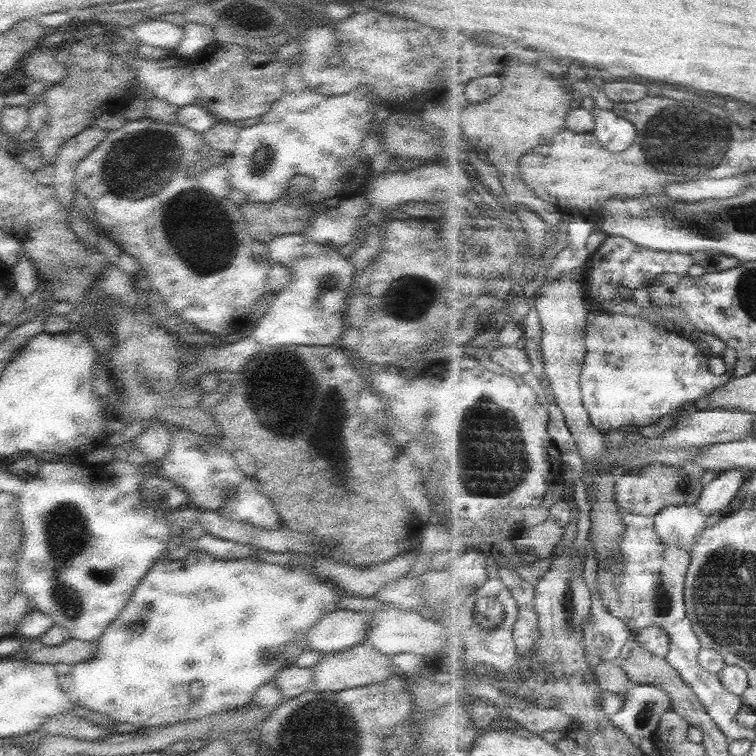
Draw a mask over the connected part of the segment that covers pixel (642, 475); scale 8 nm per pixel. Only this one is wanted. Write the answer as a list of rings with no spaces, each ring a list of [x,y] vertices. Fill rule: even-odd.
[[[652,463],[628,472],[616,484],[616,501],[625,513],[656,516],[669,506],[698,505],[705,492],[704,482],[694,480],[684,467],[672,467],[662,463]]]

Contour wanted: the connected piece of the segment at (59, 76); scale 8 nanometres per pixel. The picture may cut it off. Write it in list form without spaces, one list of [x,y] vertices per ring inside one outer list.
[[[35,51],[23,62],[18,69],[19,73],[30,76],[35,81],[47,80],[50,84],[58,84],[67,74],[67,68],[56,60],[52,51]]]

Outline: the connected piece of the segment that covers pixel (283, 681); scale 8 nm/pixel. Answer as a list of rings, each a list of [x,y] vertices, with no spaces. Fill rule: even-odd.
[[[290,663],[282,667],[273,679],[283,701],[297,698],[312,689],[314,670],[312,668],[298,668]]]

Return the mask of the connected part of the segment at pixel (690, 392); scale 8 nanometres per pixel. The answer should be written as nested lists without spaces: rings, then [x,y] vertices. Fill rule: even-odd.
[[[591,312],[587,346],[589,352],[581,376],[583,399],[594,426],[605,434],[620,431],[622,427],[652,426],[686,404],[697,404],[712,390],[722,388],[735,378],[734,373],[716,376],[711,371],[711,355],[681,331],[662,327],[643,317]]]

